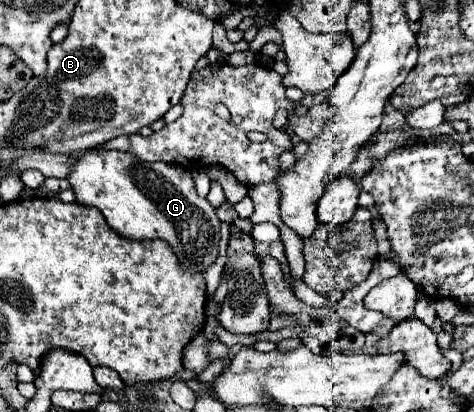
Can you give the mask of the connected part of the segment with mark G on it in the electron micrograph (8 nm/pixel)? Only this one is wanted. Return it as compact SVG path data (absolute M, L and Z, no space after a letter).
M95 148L85 150L79 154L79 162L75 162L69 178L73 186L73 192L77 196L79 204L95 206L105 216L107 224L123 238L129 240L165 240L175 256L179 258L179 264L183 268L189 268L191 272L205 272L219 254L219 218L215 214L215 208L205 200L199 198L195 192L193 178L189 170L179 168L175 164L167 162L147 162L143 164L137 156L127 152L95 152Z

